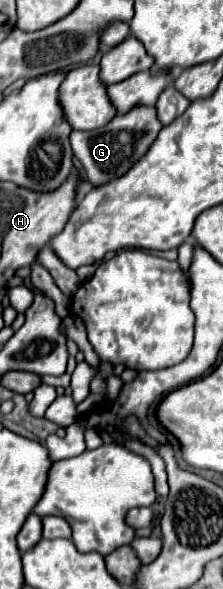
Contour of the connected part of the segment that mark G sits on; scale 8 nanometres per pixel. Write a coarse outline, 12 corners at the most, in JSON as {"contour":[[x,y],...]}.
{"contour":[[133,108],[69,134],[93,188],[123,176],[161,130]]}

